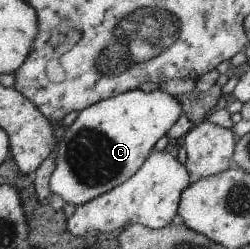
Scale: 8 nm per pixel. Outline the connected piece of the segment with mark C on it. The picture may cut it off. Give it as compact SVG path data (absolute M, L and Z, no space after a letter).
M137 88L82 109L53 148L55 167L49 178L51 192L58 194L66 203L82 205L120 186L140 168L152 152L152 146L156 144L156 140L160 140L167 133L167 130L182 115L181 111L181 104L171 94L159 89L143 92Z

